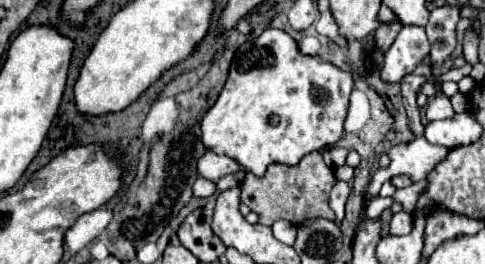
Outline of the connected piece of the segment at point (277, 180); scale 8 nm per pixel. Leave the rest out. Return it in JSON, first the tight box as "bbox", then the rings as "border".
{"bbox":[241,151,337,227],"border":[[[313,151],[305,155],[295,167],[275,163],[267,169],[263,177],[255,177],[253,173],[247,173],[245,181],[241,183],[241,201],[259,215],[261,225],[271,225],[277,219],[291,221],[297,227],[317,217],[325,217],[333,221],[335,215],[329,207],[329,193],[335,183],[337,183],[335,171],[325,165],[323,155],[319,151]]]}

